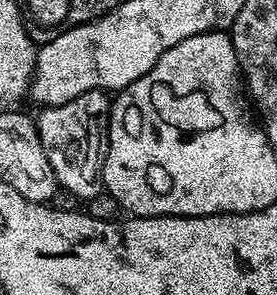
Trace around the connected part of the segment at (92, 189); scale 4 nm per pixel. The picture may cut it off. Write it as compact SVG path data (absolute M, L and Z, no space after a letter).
M91 90L66 104L45 109L44 115L38 118L40 136L59 189L69 190L74 197L84 200L96 198L104 190L106 134L102 129L102 116L110 110L109 99L104 98L107 97L102 96L101 91Z

